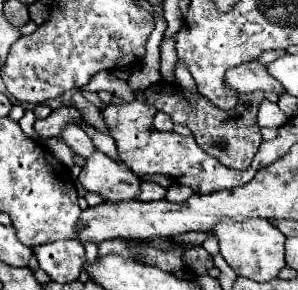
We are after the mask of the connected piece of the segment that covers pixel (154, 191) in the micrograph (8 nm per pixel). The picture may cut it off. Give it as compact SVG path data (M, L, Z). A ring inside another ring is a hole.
M142 182L140 184L138 200L150 202L150 200L162 200L164 196L166 196L166 188L162 188L160 184L154 184L154 182Z

